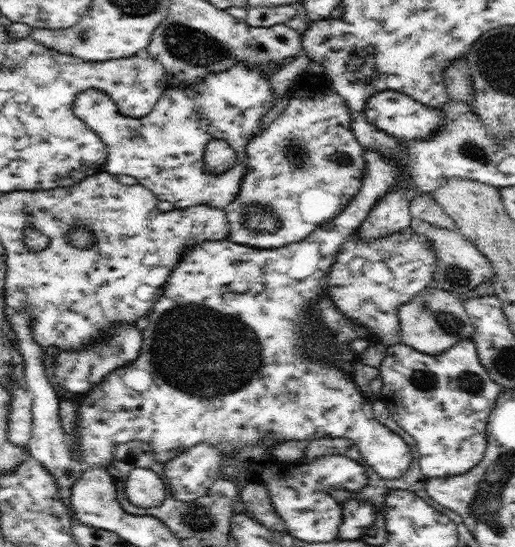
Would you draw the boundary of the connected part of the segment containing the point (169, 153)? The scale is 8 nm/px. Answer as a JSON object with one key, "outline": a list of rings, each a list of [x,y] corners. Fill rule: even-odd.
{"outline":[[[236,64],[228,71],[210,73],[198,85],[167,87],[152,111],[141,118],[122,115],[109,95],[100,89],[86,89],[76,95],[72,109],[103,141],[107,151],[105,170],[108,173],[136,177],[138,184],[148,188],[158,201],[170,201],[176,208],[186,209],[202,203],[216,209],[224,209],[238,196],[241,179],[246,174],[246,144],[252,136],[262,132],[260,121],[278,99],[278,95],[270,87],[270,79],[271,76],[264,75],[264,71],[250,71],[248,65]],[[214,139],[226,141],[236,151],[236,162],[220,174],[212,174],[204,168],[207,143]]]}

